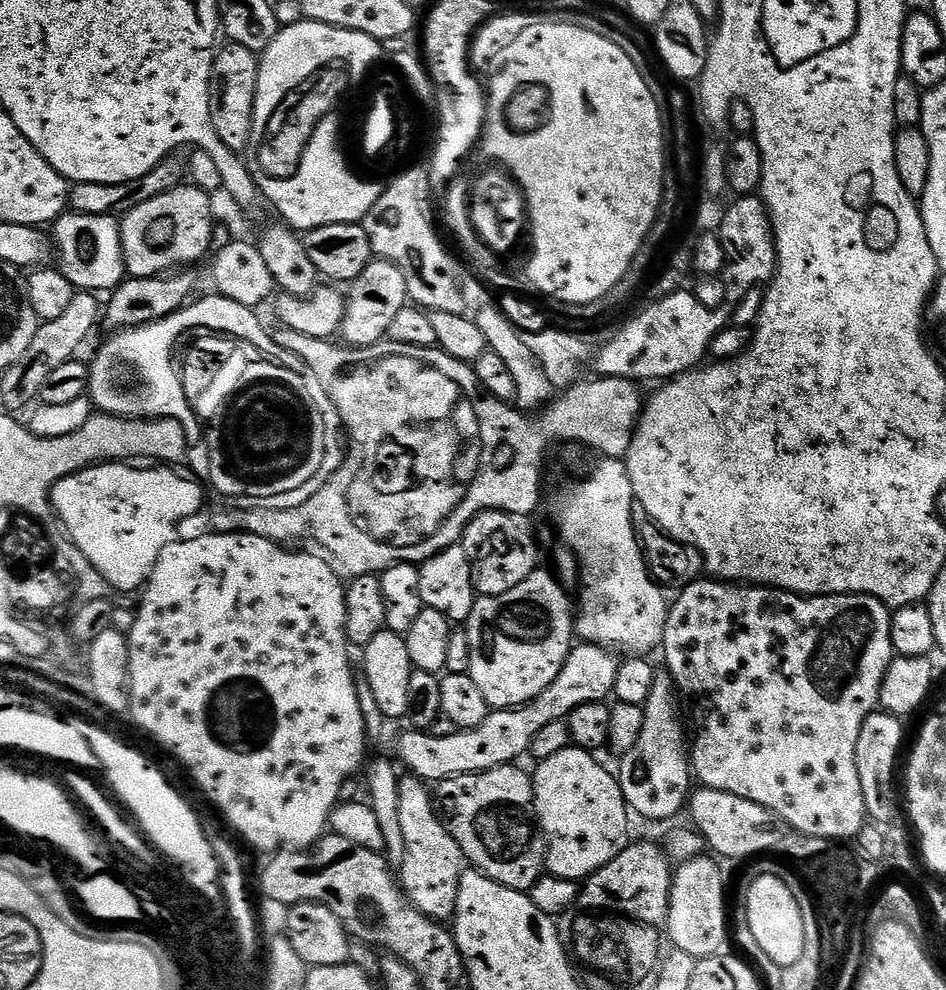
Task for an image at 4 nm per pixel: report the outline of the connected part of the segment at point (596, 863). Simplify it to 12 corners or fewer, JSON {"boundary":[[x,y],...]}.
{"boundary":[[569,746],[539,761],[547,871],[587,880],[620,853],[619,779]]}

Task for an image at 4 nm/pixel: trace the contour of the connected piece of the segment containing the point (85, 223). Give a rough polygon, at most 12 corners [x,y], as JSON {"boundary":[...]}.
{"boundary":[[65,214],[54,256],[73,288],[111,293],[126,279],[120,224]]}

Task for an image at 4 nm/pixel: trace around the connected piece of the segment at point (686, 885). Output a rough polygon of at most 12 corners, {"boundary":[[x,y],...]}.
{"boundary":[[708,854],[672,873],[666,936],[697,958],[728,936],[724,876]]}

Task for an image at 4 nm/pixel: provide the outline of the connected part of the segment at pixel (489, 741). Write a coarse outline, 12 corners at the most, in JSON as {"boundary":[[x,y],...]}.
{"boundary":[[580,642],[530,702],[476,728],[408,730],[399,763],[425,782],[516,764],[534,734],[607,701],[618,660]]}

